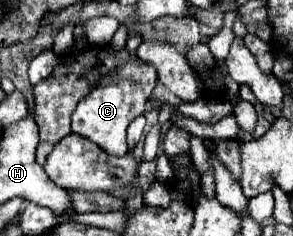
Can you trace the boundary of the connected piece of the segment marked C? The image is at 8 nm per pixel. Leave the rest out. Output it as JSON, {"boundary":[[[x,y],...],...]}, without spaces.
{"boundary":[[[139,57],[129,61],[129,75],[117,73],[117,75],[105,75],[101,81],[95,83],[95,87],[89,91],[87,97],[81,99],[77,109],[73,111],[71,119],[71,131],[93,141],[105,153],[109,155],[123,155],[127,153],[127,127],[129,123],[143,113],[145,101],[151,97],[157,83],[157,71],[153,63],[141,61]]]}

